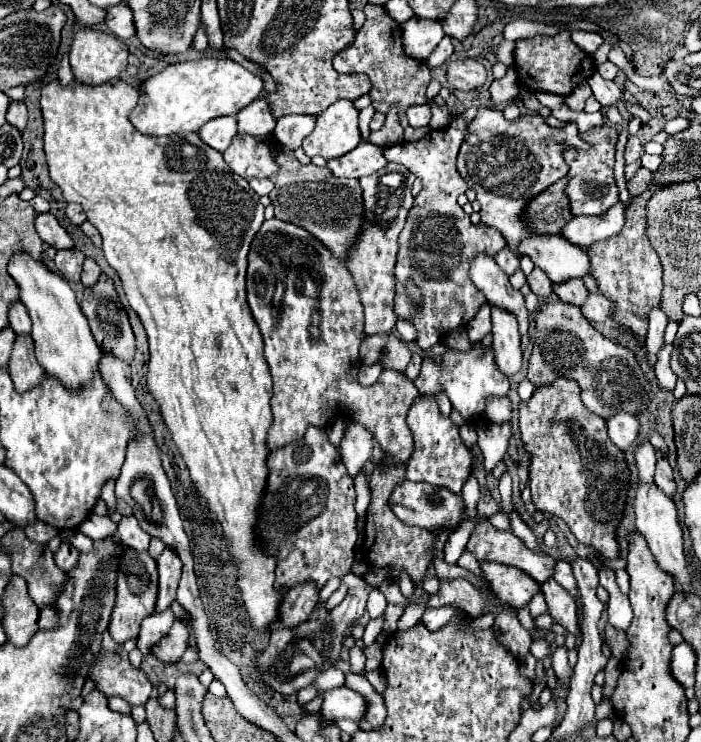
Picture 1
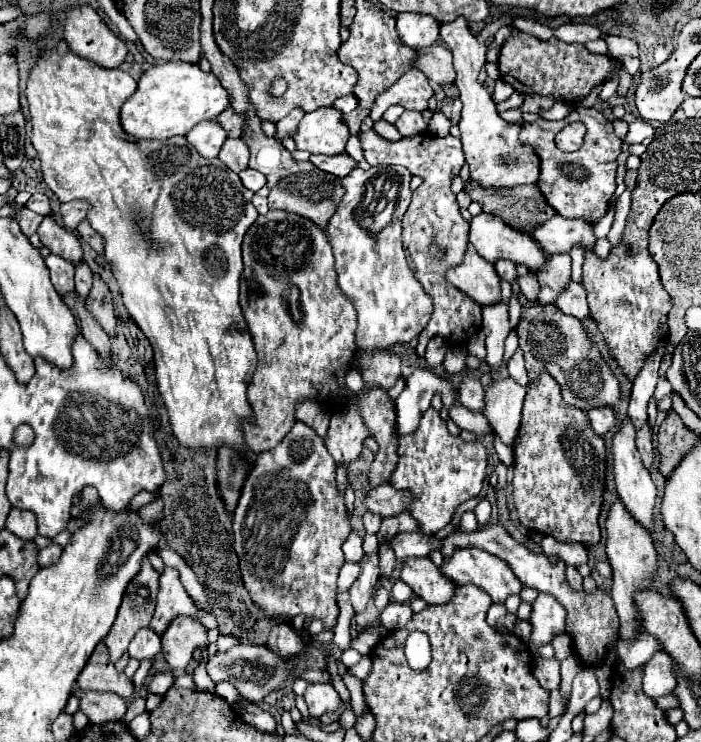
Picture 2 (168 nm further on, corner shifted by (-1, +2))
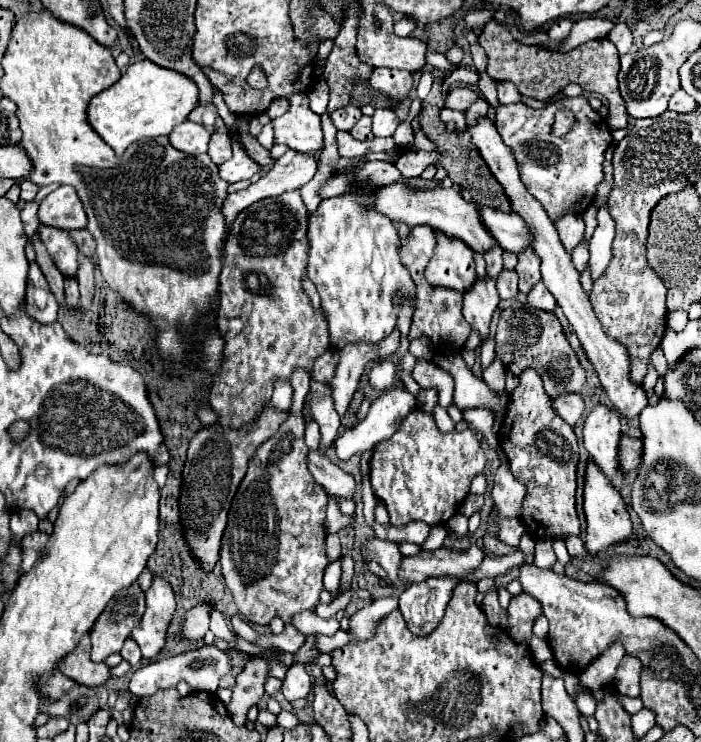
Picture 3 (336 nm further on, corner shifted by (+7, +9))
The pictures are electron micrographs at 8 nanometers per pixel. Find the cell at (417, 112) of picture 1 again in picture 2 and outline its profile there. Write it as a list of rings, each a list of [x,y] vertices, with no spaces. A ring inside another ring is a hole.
[[[404,111],[396,119],[394,127],[398,129],[398,133],[402,133],[402,137],[414,137],[414,135],[426,131],[426,123],[418,111]]]

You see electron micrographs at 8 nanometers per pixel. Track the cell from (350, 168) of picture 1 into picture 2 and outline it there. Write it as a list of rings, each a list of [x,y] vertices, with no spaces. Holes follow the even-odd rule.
[[[340,153],[340,155],[334,155],[334,157],[310,155],[308,161],[314,163],[314,167],[318,167],[320,171],[336,175],[336,177],[344,177],[344,175],[348,175],[356,167],[356,161],[350,155],[346,155],[346,153]]]

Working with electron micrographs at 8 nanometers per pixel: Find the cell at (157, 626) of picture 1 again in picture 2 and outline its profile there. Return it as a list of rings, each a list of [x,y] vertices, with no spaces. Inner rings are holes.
[[[150,627],[140,629],[138,635],[130,641],[130,647],[128,647],[128,655],[132,659],[138,659],[138,661],[152,659],[158,651],[160,651],[160,639]]]

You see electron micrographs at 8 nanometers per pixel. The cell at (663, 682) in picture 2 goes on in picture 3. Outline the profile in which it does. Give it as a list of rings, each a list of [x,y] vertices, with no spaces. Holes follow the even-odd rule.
[[[624,656],[618,672],[616,672],[616,688],[624,696],[640,696],[640,672],[642,662],[636,656]]]

